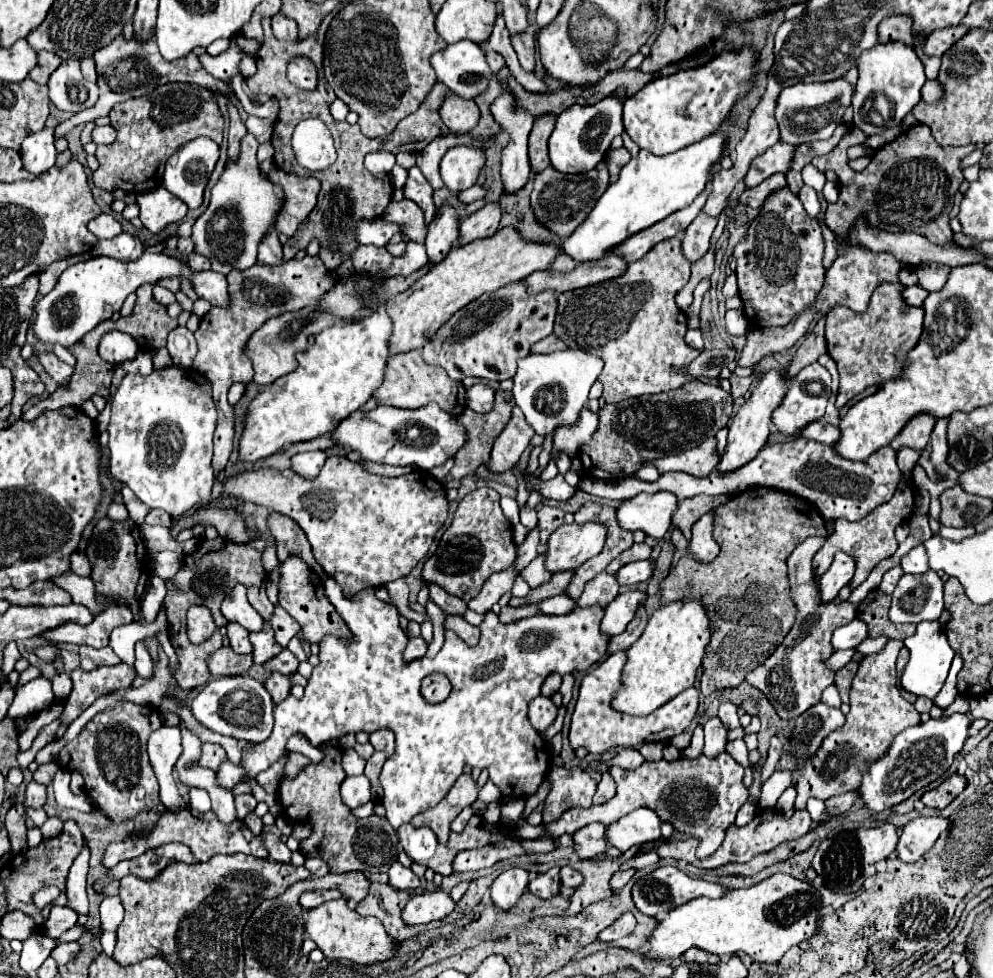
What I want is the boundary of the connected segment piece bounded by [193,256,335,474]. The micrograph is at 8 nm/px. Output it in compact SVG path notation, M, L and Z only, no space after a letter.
M305 256L301 260L289 260L281 266L265 266L255 264L247 270L231 270L227 276L229 280L229 308L211 308L209 314L201 320L195 338L199 352L193 360L193 368L207 376L213 384L213 398L217 406L217 430L215 430L215 454L213 454L213 468L219 474L231 452L233 452L233 436L235 436L235 412L227 402L227 390L235 382L251 382L253 380L253 366L245 354L247 342L251 334L263 326L269 318L279 316L289 310L299 310L303 306L315 304L319 296L335 284L335 278L327 274L323 262L313 256Z

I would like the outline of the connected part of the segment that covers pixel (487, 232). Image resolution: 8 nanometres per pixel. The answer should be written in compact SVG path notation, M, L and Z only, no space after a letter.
M493 202L493 204L485 204L481 210L477 210L475 214L467 216L461 226L459 226L459 242L467 244L479 238L487 238L493 236L499 228L501 222L501 204Z

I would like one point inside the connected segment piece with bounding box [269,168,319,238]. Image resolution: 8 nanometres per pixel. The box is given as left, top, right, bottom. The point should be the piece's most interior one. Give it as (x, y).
(301, 194)

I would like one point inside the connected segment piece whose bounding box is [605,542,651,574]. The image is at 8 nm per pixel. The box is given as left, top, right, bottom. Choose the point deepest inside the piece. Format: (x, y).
(638, 551)

